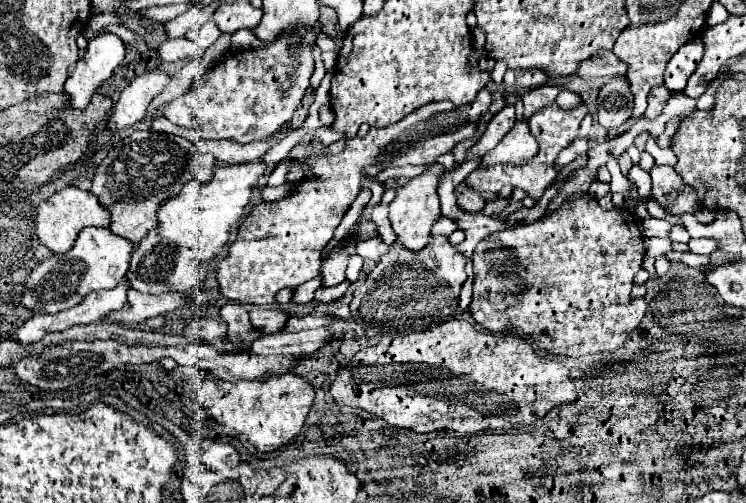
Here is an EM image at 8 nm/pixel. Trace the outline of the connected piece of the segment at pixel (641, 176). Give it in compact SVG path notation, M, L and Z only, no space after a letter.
M633 165L627 173L627 179L633 181L639 187L639 199L643 201L645 197L651 197L651 189L649 189L649 173L645 169L641 169L639 165Z

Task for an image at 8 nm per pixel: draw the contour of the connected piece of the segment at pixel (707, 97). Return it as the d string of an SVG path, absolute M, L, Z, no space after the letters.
M719 75L717 79L713 79L709 85L707 85L707 89L705 89L705 93L701 95L701 97L697 97L695 101L697 101L697 107L699 109L709 109L709 107L713 107L713 95L715 95L715 91L717 91L717 87L719 87L719 83L723 81L723 77L725 75Z

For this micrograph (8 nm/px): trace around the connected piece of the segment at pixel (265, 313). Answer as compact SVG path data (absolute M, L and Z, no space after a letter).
M253 307L251 311L251 323L255 329L259 329L261 333L275 333L279 331L285 321L287 321L287 313L283 309L263 309L263 307Z

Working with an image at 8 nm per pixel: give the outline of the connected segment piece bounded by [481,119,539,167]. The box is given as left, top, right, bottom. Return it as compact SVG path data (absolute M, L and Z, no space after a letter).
M521 119L503 139L501 143L489 151L489 155L483 155L481 167L489 167L495 163L515 163L521 165L529 159L533 159L539 151L539 145L535 137L529 133L529 125L525 119Z

